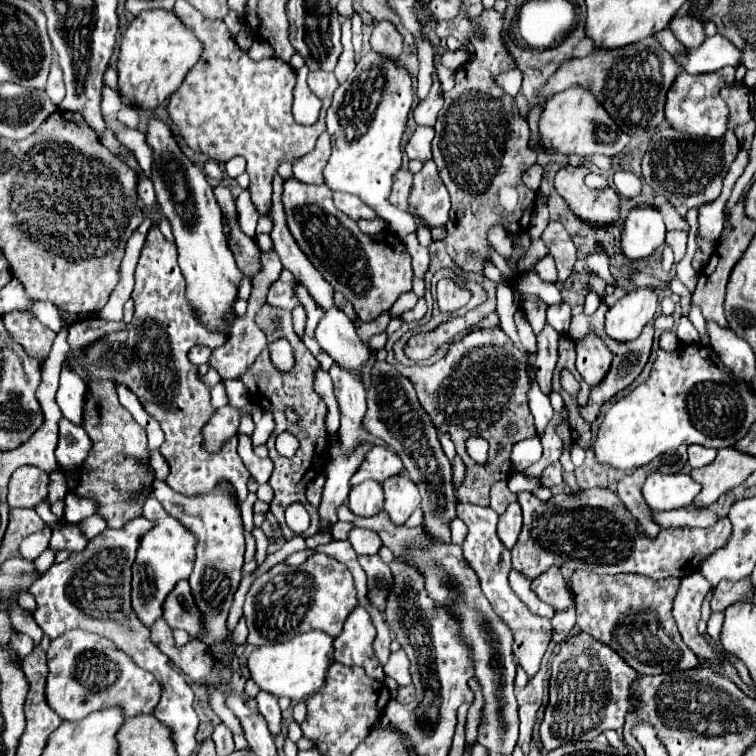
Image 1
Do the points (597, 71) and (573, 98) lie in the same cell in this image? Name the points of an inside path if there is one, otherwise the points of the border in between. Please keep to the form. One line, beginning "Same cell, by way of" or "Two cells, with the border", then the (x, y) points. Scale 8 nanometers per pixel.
Two cells, with the border (546, 99), (552, 97), (557, 92), (569, 89), (571, 86), (584, 86), (593, 92), (594, 97), (601, 101), (609, 116), (621, 127)

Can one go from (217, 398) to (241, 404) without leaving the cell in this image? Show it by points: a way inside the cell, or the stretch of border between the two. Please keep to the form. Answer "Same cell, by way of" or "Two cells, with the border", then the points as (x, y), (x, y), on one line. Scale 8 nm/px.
Two cells, with the border (223, 381), (225, 392), (227, 395), (227, 405)

